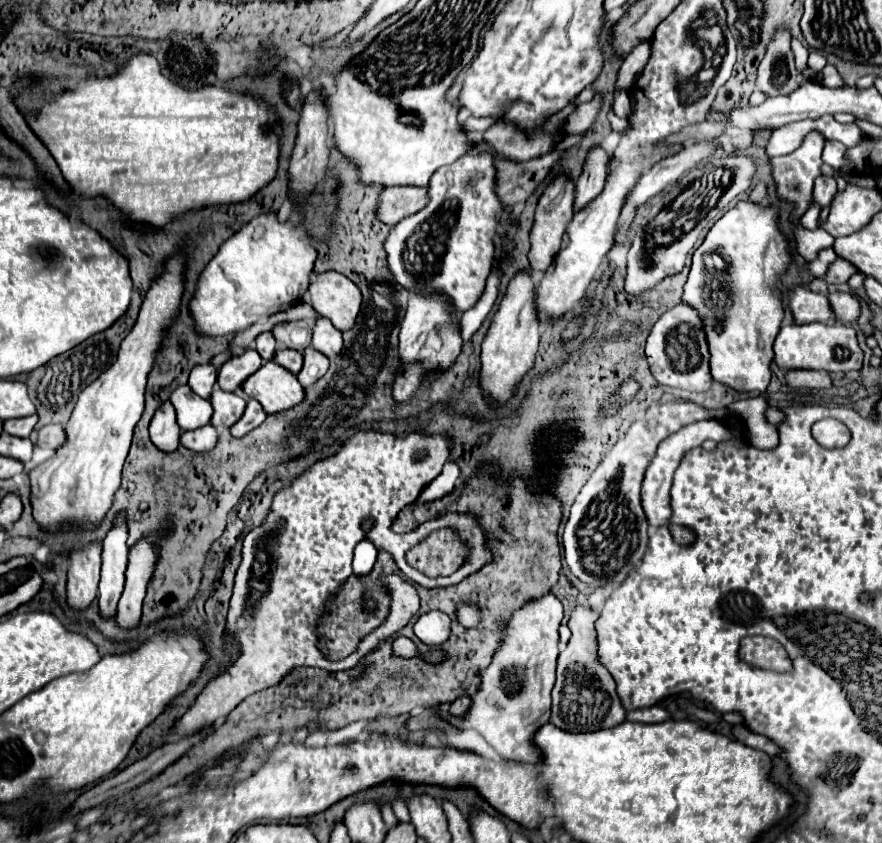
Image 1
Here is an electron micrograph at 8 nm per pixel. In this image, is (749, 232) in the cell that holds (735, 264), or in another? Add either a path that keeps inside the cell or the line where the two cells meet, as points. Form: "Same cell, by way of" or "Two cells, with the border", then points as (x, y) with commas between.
Same cell, by way of (741, 247)

